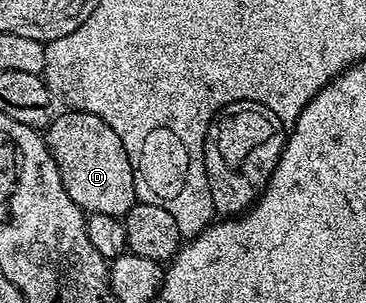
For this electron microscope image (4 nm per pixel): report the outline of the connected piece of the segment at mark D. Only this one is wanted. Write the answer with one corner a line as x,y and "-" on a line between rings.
64,110
61,116
60,113
53,115
52,123
46,129
46,143
58,166
62,186
66,186
66,194
70,194
72,201
85,213
97,212
122,218
138,203
138,190
134,186
134,174
126,146
122,146
122,138
118,138
118,134
114,134
114,130
102,118
89,112

